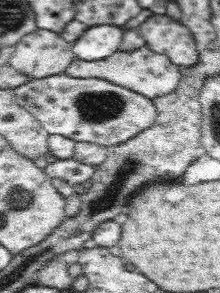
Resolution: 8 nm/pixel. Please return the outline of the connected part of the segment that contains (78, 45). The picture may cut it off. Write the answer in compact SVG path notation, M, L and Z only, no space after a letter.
M100 25L87 27L73 42L73 51L80 60L100 60L118 51L123 36L123 28Z

